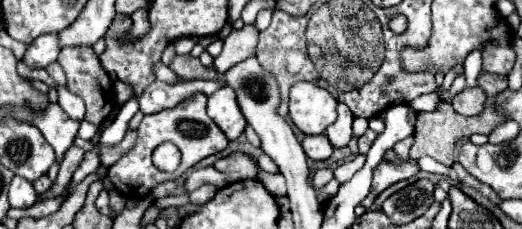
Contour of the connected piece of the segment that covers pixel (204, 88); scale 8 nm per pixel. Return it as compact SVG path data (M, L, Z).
M154 81L140 95L138 103L140 103L142 113L150 115L150 113L158 113L168 107L176 107L180 101L192 97L194 93L212 95L220 87L222 87L222 81L184 81L184 83L176 83L176 85Z

